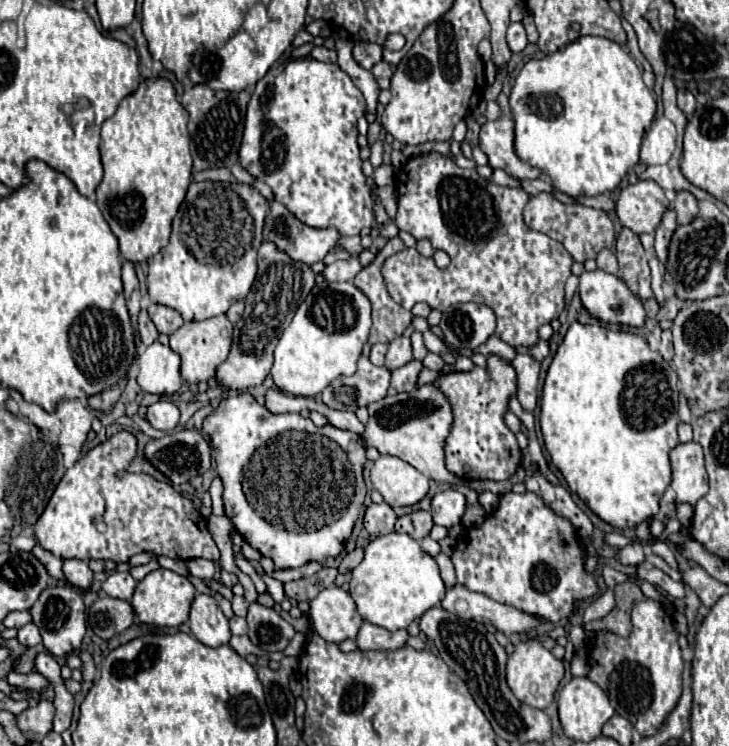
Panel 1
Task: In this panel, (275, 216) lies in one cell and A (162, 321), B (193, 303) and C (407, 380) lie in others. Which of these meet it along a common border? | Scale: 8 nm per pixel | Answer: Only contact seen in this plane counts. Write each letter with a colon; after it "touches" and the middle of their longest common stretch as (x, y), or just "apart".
A: apart
B: touches (264, 220)
C: apart

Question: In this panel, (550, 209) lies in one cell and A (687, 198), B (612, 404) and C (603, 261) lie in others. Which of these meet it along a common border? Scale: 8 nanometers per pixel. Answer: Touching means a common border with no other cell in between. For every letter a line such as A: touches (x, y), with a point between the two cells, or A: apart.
A: apart
B: apart
C: touches (603, 248)

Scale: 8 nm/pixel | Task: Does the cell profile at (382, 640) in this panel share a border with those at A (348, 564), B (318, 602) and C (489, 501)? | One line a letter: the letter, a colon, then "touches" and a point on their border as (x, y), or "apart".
A: apart
B: touches (358, 630)
C: apart

